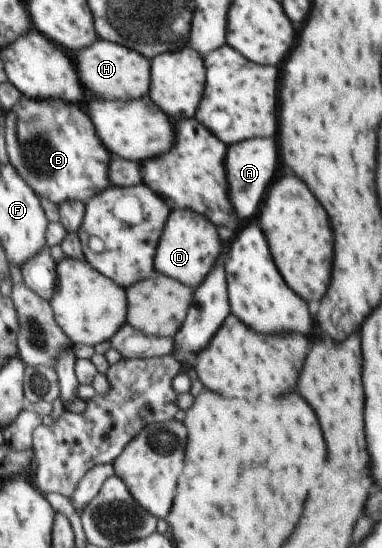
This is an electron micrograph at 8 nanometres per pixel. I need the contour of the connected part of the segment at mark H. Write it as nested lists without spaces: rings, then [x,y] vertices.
[[[98,38],[91,46],[78,52],[74,66],[80,85],[96,98],[128,101],[148,95],[149,60],[127,47]]]

